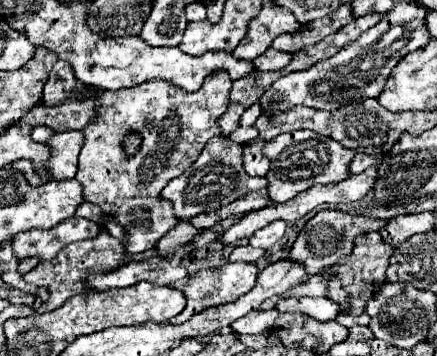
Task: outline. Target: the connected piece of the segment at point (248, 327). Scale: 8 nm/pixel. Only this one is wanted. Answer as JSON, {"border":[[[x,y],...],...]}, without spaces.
{"border":[[[274,308],[272,310],[266,310],[266,312],[254,310],[254,312],[250,312],[250,314],[234,320],[230,324],[230,328],[238,336],[242,336],[242,334],[260,334],[264,330],[270,330],[272,328],[272,322],[276,318],[278,318],[278,312]]]}

